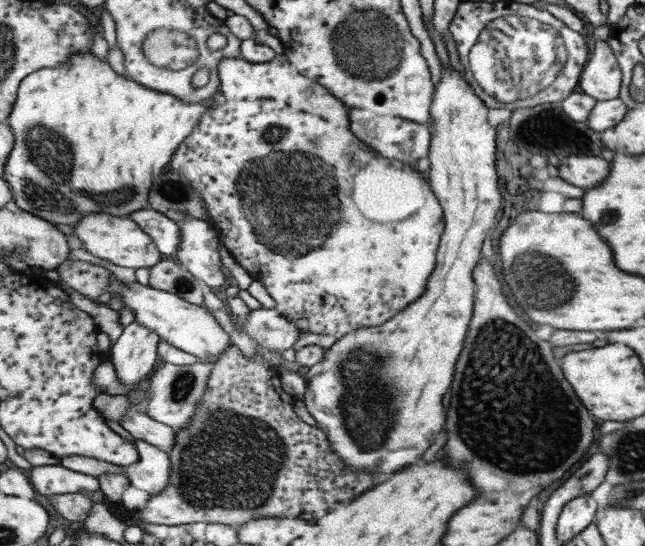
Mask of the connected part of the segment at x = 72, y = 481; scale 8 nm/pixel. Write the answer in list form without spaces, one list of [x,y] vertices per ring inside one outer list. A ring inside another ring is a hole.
[[[60,464],[34,467],[30,477],[40,494],[48,498],[82,493],[82,490],[87,490],[92,494],[101,493],[99,477],[87,475]]]

